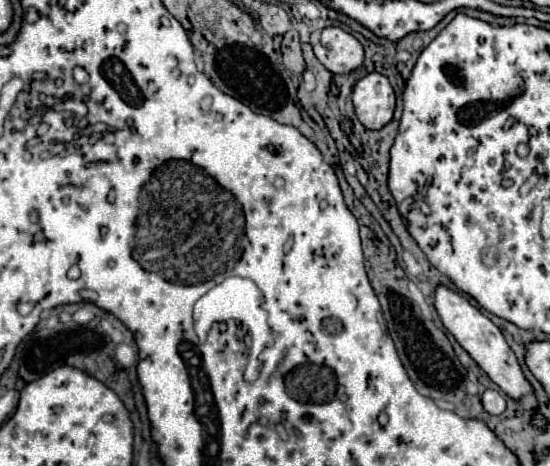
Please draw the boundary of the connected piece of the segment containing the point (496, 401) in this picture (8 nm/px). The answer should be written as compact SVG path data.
M485 390L483 396L481 396L481 400L483 400L483 406L485 406L485 410L489 414L503 414L503 410L505 410L505 398L497 390Z

